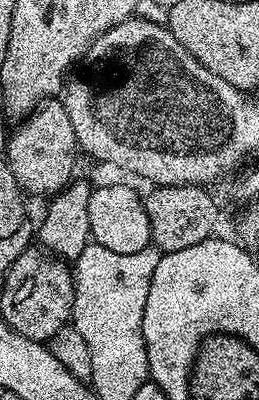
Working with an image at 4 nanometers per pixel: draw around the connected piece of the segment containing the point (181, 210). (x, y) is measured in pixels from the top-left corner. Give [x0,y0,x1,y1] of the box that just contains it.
[144,185,221,254]

